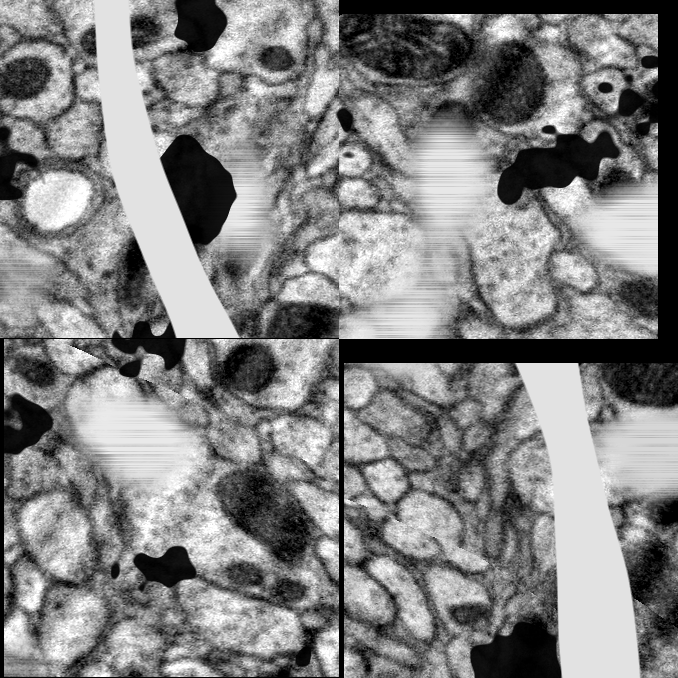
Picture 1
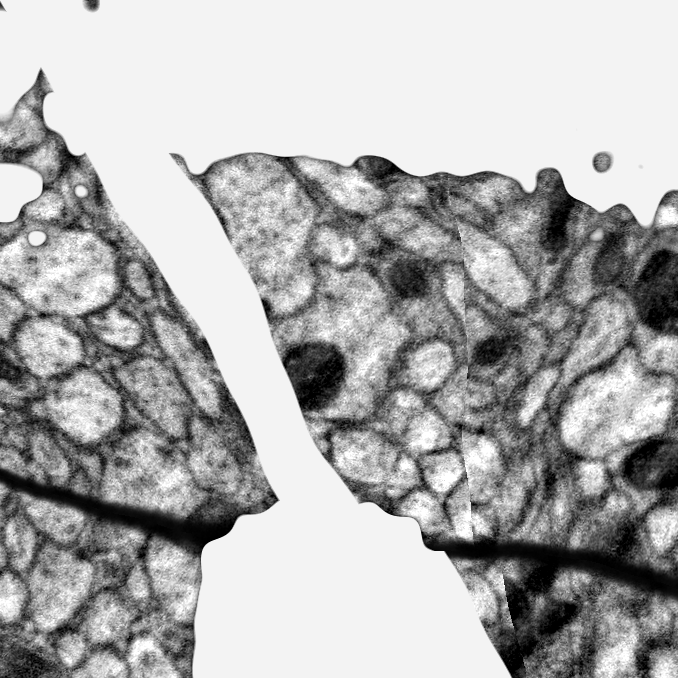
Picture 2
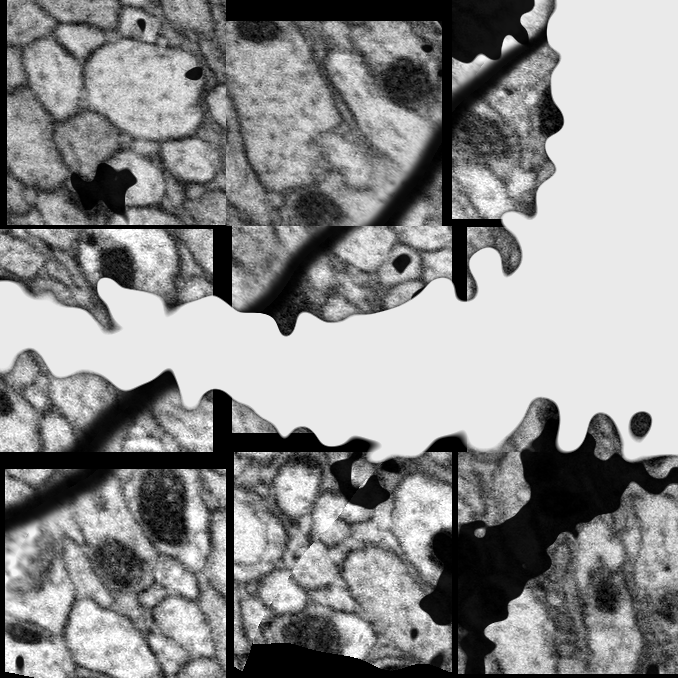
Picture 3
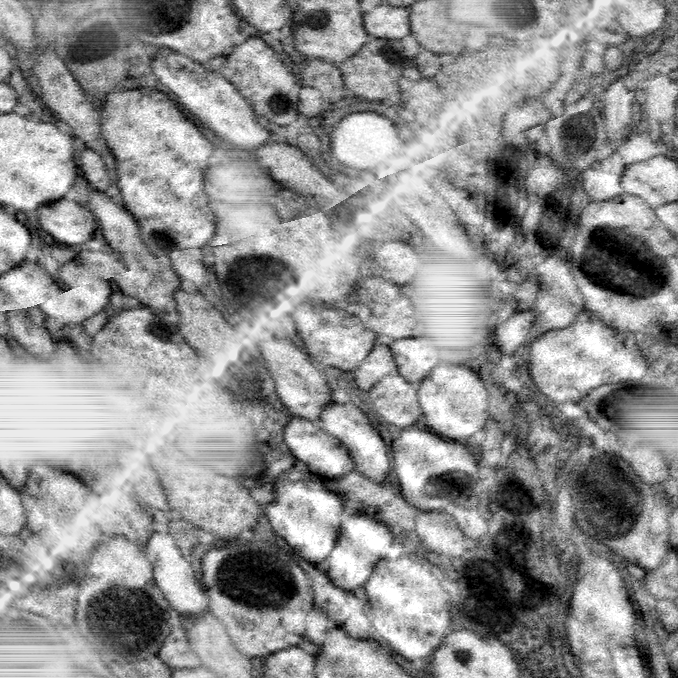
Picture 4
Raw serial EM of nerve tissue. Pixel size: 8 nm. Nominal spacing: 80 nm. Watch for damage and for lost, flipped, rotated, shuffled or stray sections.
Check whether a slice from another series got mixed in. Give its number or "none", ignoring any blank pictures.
none

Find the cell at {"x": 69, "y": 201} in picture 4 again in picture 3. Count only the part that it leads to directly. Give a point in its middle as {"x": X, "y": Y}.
{"x": 192, "y": 160}

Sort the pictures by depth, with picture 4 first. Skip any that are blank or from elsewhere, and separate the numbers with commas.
4, 2, 1, 3

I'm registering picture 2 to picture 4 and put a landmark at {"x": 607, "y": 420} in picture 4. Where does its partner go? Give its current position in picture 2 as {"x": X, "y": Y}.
{"x": 623, "y": 484}

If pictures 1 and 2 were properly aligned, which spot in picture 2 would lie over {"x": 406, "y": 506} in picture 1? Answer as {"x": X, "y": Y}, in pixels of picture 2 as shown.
{"x": 458, "y": 498}

